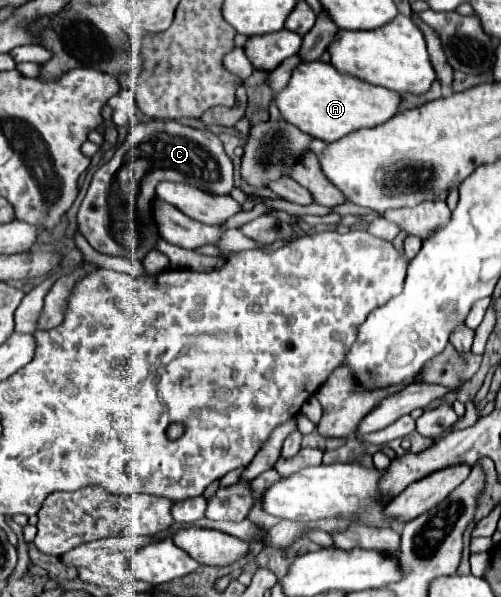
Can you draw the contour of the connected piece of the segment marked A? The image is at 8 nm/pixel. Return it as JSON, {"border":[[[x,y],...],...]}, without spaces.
{"border":[[[309,61],[297,65],[291,73],[287,87],[273,95],[273,103],[277,105],[283,121],[325,143],[339,141],[351,131],[385,123],[395,115],[399,101],[401,99],[395,91],[371,85],[345,73],[341,75],[331,63],[323,61]]]}

